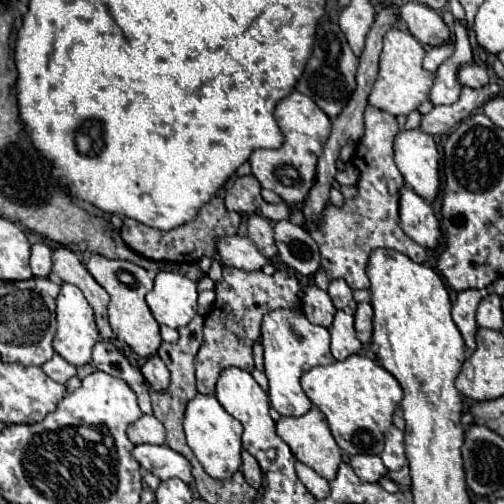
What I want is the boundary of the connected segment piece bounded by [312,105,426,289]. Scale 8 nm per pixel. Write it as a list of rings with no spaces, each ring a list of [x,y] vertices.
[[[366,107],[364,113],[366,131],[360,139],[352,163],[358,167],[358,197],[344,203],[344,207],[330,205],[320,221],[320,227],[312,231],[314,239],[320,239],[320,257],[322,267],[326,269],[328,279],[344,279],[350,289],[368,289],[366,279],[366,261],[376,247],[398,249],[416,263],[424,263],[426,251],[412,241],[400,229],[400,189],[404,187],[404,177],[394,163],[394,139],[400,133],[396,117],[380,111],[376,107]]]

